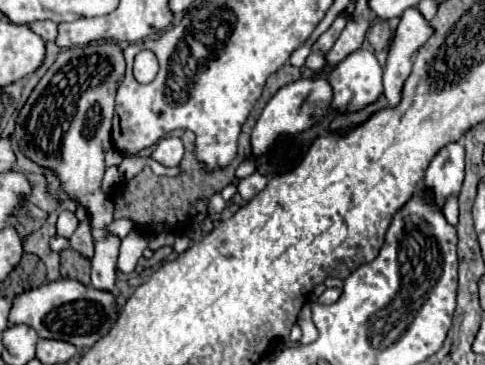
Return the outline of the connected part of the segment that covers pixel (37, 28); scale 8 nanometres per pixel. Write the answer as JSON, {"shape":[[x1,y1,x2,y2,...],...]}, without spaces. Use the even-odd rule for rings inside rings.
{"shape":[[36,21,30,25,34,33,38,33,44,41,54,41,56,39,56,23,54,21]]}

